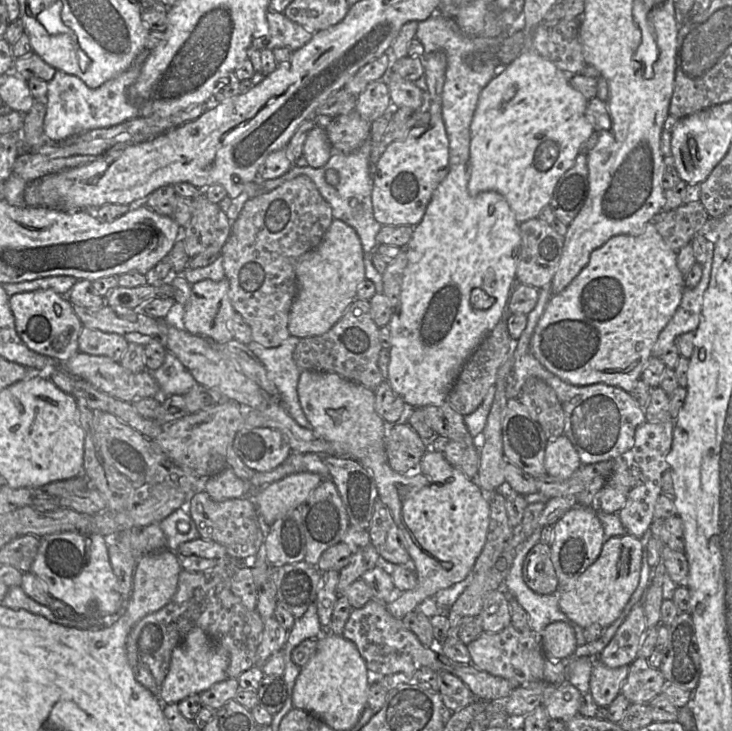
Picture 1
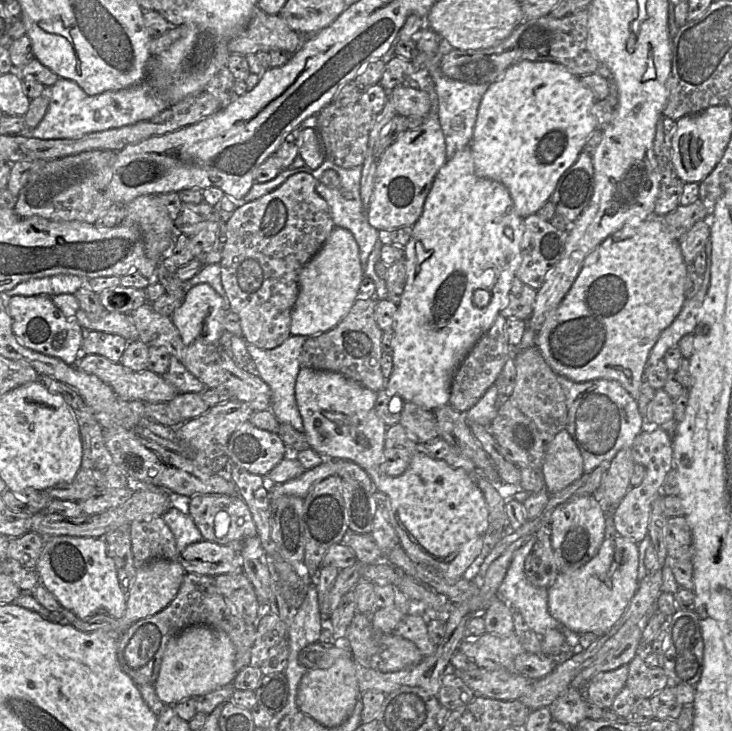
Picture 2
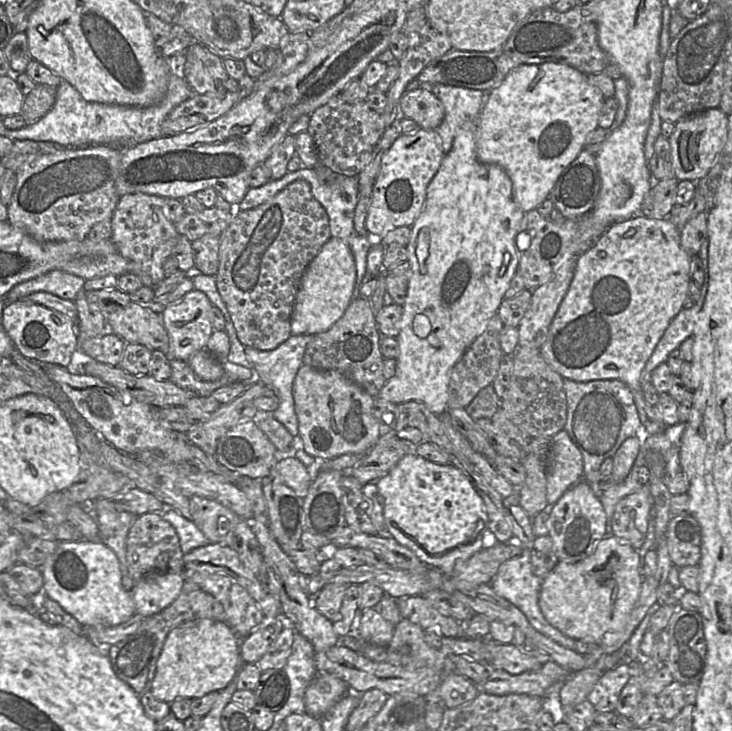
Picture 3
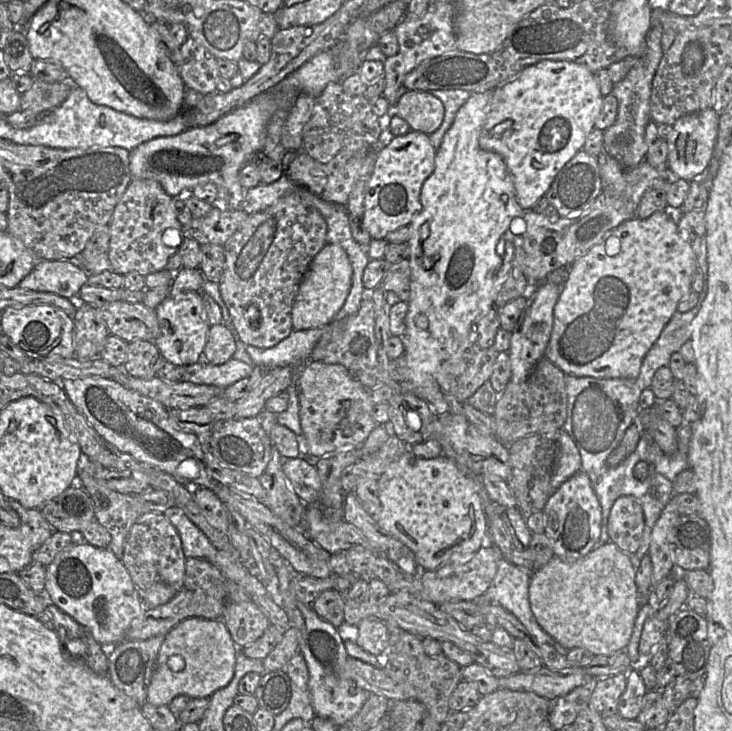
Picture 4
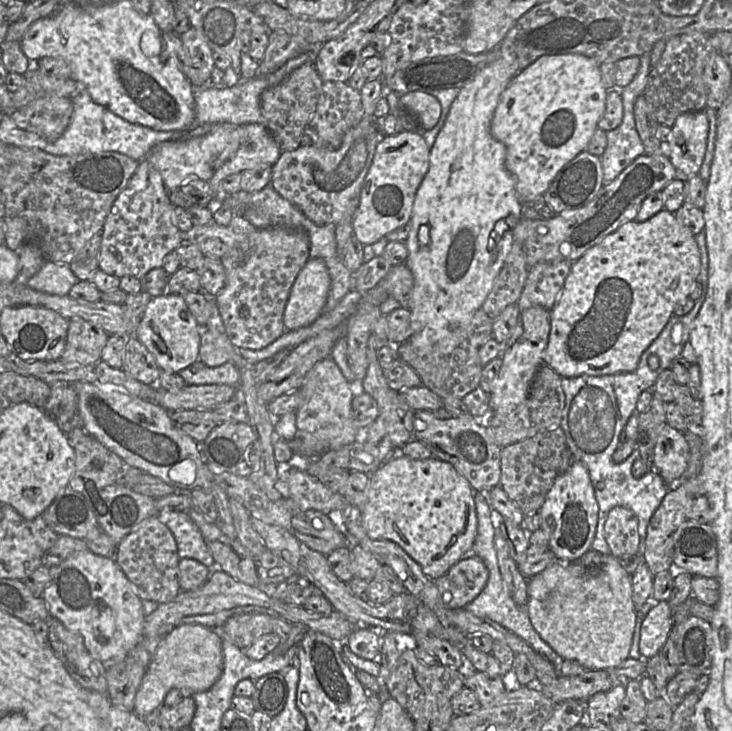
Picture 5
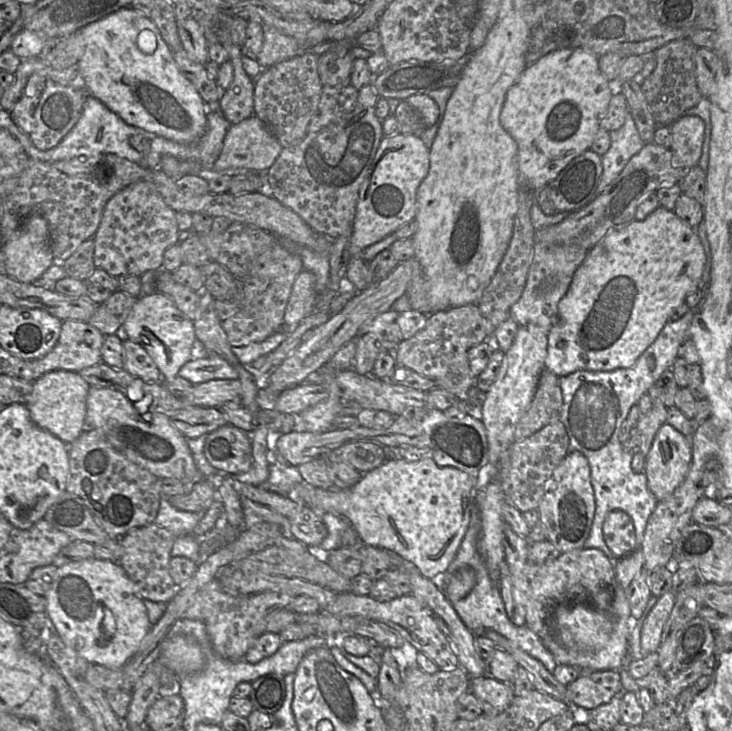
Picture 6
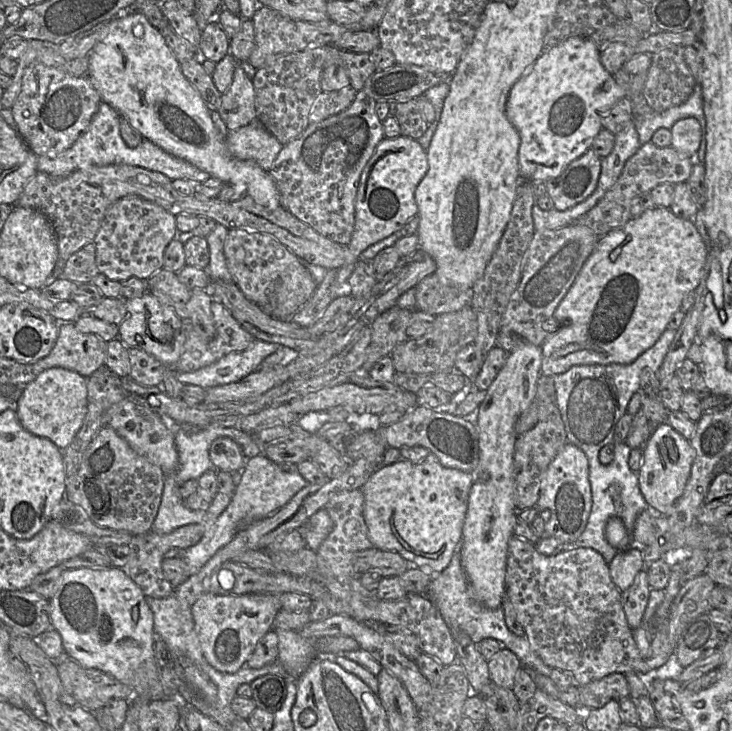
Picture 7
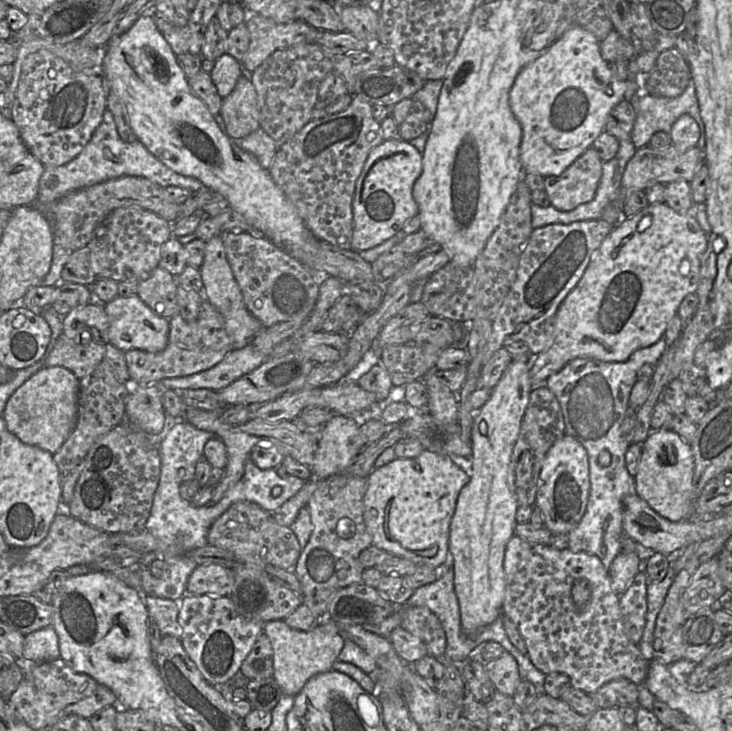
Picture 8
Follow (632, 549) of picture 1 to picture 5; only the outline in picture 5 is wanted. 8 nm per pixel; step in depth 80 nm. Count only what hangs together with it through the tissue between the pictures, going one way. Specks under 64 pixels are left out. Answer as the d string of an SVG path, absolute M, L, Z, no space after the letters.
M612 554L605 555L605 561L599 567L586 567L580 563L561 562L555 560L543 571L527 579L527 611L531 624L540 637L564 660L575 660L586 670L605 670L617 667L629 657L637 612L632 600L632 576L627 573L623 566L623 562L620 559Z

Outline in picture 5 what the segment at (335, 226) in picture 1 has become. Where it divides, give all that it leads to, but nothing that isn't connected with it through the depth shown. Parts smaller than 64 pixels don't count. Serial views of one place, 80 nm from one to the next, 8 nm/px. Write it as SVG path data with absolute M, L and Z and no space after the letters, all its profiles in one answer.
M309 258L297 275L284 310L286 330L311 325L324 311L331 279L321 258Z

